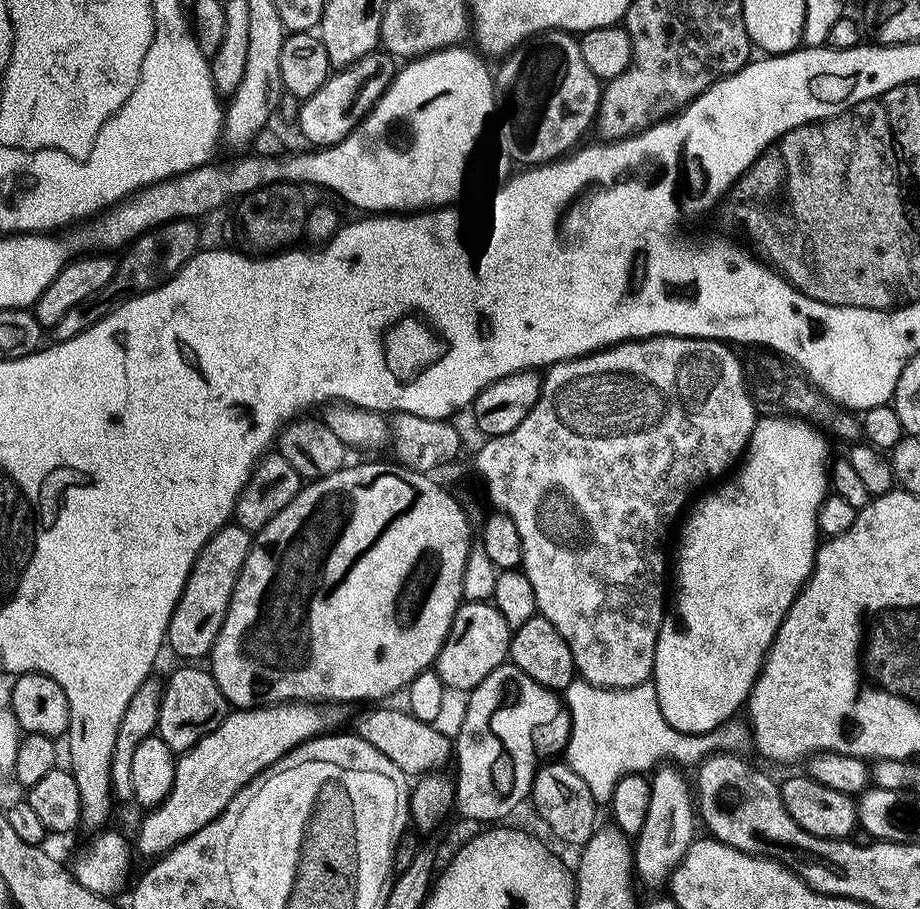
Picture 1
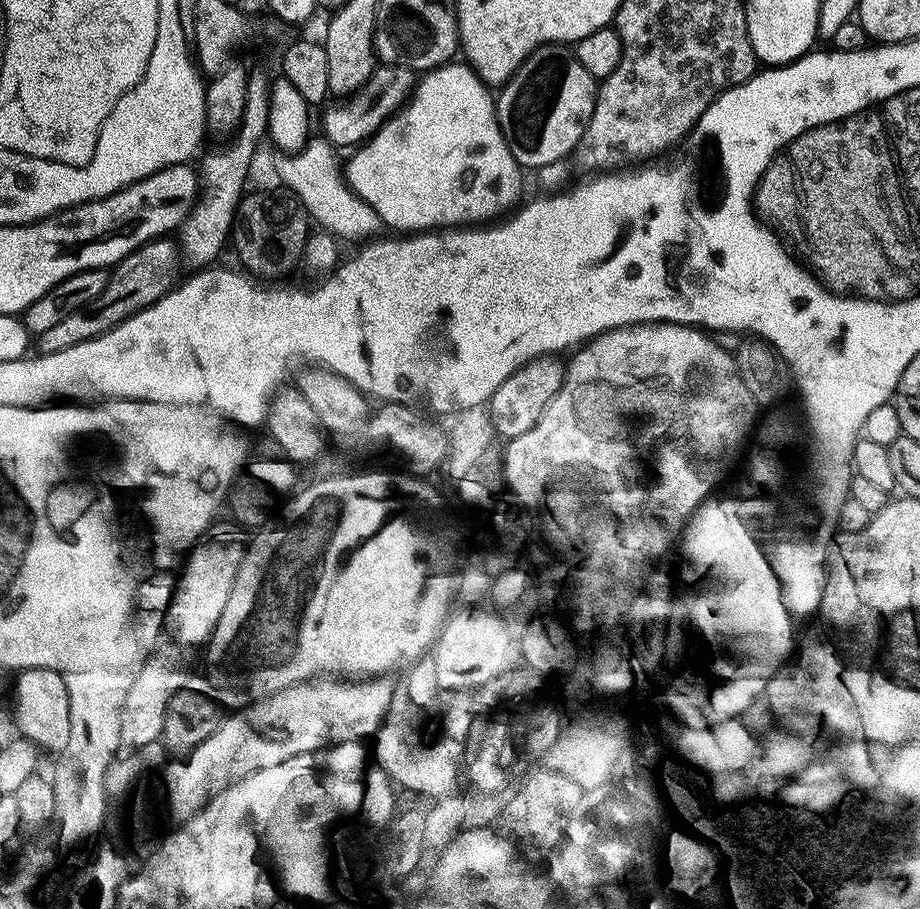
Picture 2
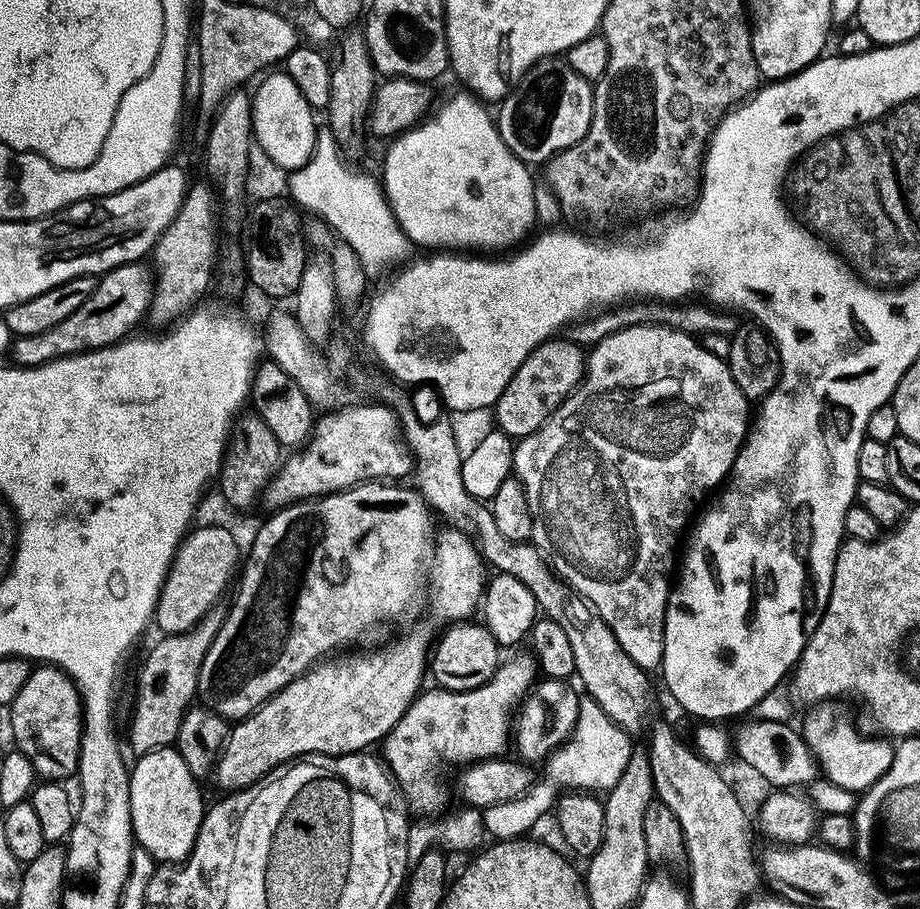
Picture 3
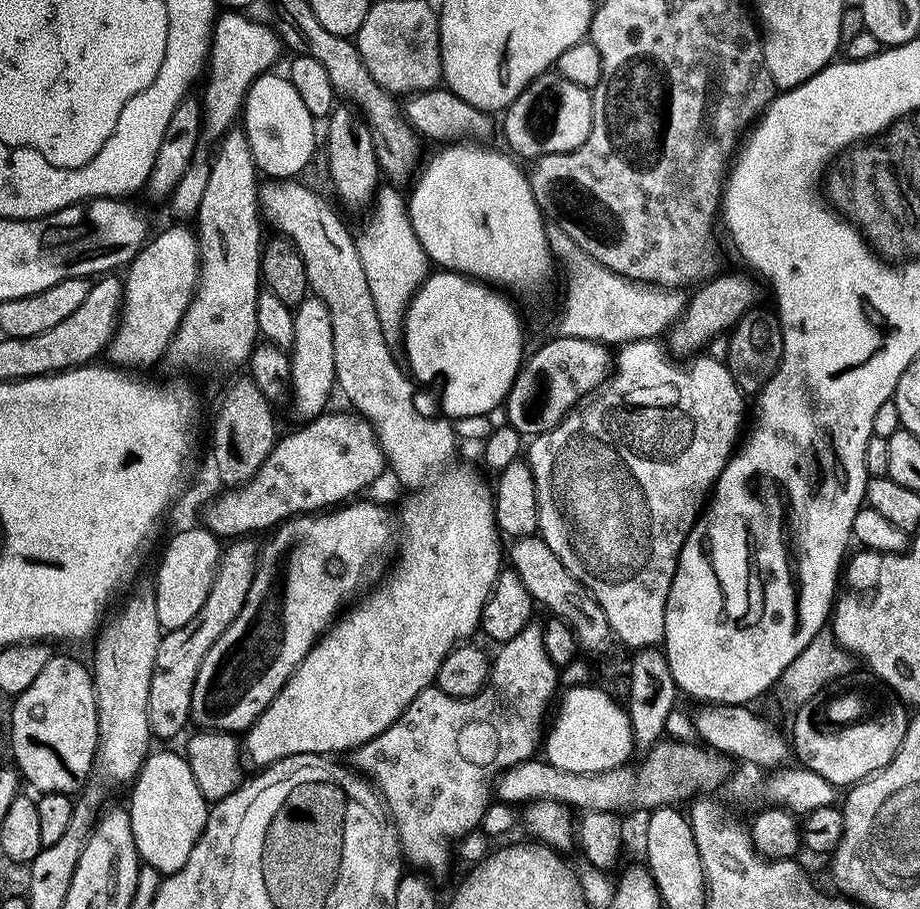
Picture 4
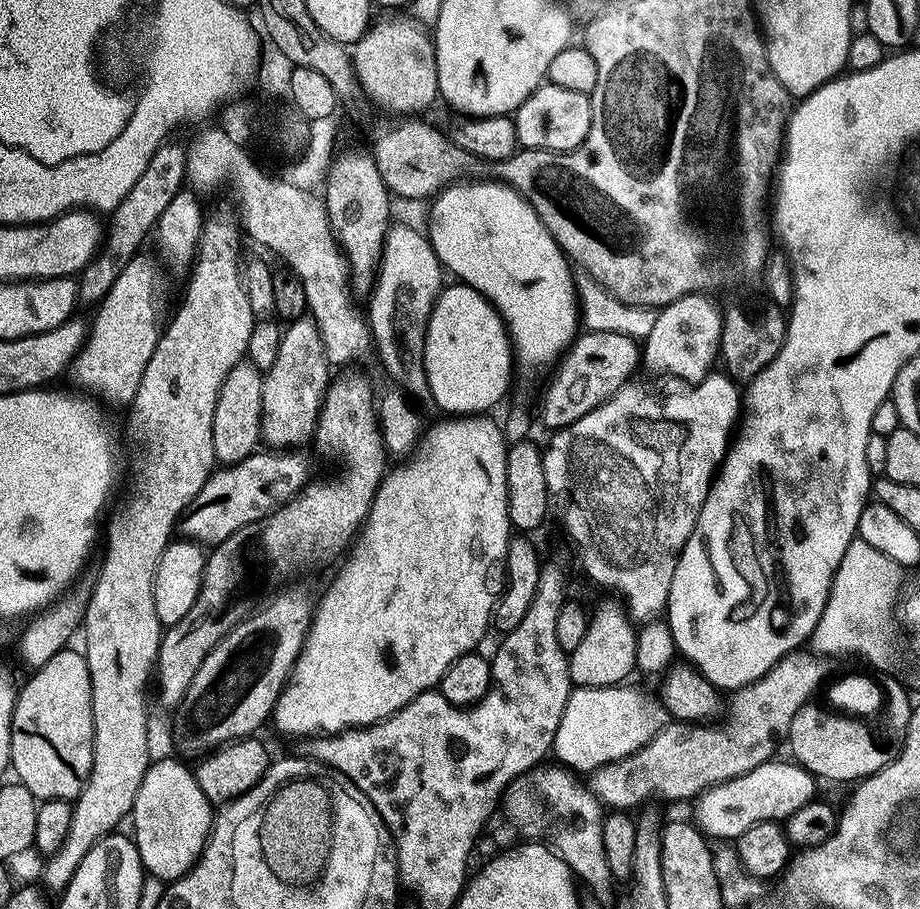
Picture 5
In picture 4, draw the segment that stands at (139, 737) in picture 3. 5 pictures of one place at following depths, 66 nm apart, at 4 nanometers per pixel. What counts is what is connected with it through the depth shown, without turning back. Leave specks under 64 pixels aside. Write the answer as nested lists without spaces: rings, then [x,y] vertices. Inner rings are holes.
[[[236,538],[231,541],[232,544],[223,549],[220,554],[220,564],[216,567],[216,577],[210,586],[210,594],[206,594],[206,602],[202,602],[202,610],[186,622],[186,626],[167,629],[161,635],[160,645],[158,646],[158,658],[154,658],[154,674],[150,674],[150,702],[148,703],[148,726],[153,737],[157,741],[168,740],[171,736],[176,736],[184,727],[189,727],[192,714],[192,695],[194,694],[194,682],[198,678],[198,670],[210,654],[210,646],[222,638],[226,626],[238,618],[242,606],[246,602],[246,594],[250,594],[254,574],[258,563],[258,544],[255,544],[252,538]]]

